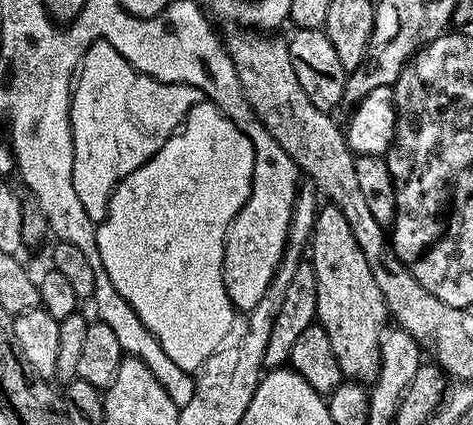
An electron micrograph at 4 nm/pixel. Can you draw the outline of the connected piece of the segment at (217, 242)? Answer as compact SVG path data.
M209 102L197 104L192 106L192 110L182 121L182 127L173 136L166 139L164 146L160 146L160 150L156 150L156 154L152 158L148 158L148 162L144 162L144 166L132 170L132 174L128 174L128 178L124 178L117 184L114 193L110 196L106 217L94 230L96 250L100 250L100 262L104 262L104 270L108 270L108 278L112 278L112 286L116 286L120 298L124 298L124 302L128 302L128 306L132 306L132 310L136 310L140 322L144 322L144 326L148 326L148 330L154 335L156 342L160 342L164 354L168 354L168 358L172 358L172 362L176 362L176 366L180 366L180 370L191 374L197 373L198 369L204 366L208 354L212 354L212 350L216 350L220 346L220 342L224 342L224 338L231 335L236 322L236 319L234 320L236 309L228 298L228 290L224 290L222 259L230 223L234 221L236 214L250 196L253 169L254 147L249 138L215 104Z

